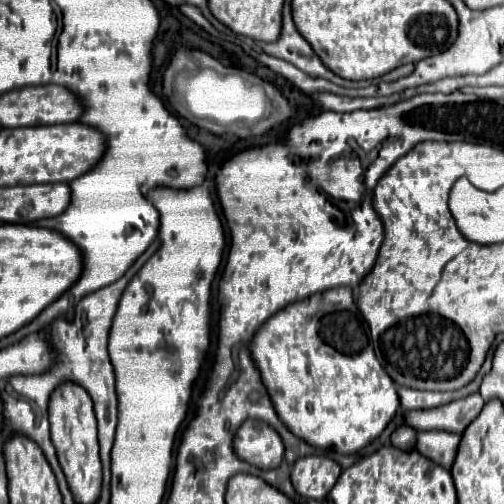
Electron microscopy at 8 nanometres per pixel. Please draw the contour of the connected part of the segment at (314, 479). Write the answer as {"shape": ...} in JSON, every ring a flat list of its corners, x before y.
{"shape":[[304,456,292,466,292,484,304,498,322,500,332,490,342,468,326,456]]}

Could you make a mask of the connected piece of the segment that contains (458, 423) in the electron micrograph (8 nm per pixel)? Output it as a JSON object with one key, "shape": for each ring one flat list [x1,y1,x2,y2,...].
{"shape":[[480,394,466,396,462,400,454,400,446,406,438,406,434,410,412,410,406,412,406,424,414,426,416,430,430,430,430,428,442,428,450,432,462,434,466,426,480,414,484,406,484,400]]}

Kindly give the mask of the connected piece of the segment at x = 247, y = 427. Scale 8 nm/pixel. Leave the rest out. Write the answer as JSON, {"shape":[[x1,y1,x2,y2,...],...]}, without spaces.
{"shape":[[246,420,244,426,238,428,234,448,238,458,264,470,278,468,284,460,282,438,278,438,278,432,272,426,258,420]]}

